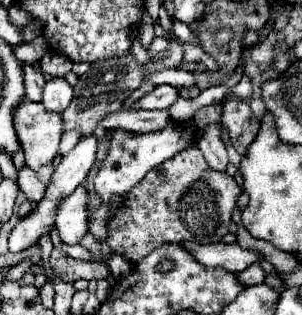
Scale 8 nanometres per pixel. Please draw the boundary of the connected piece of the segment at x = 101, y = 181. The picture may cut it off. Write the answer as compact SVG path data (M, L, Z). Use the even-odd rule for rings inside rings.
M169 120L169 124L163 130L157 130L157 132L131 134L131 132L125 132L125 130L115 130L111 134L107 158L99 164L99 172L93 178L93 188L101 196L101 206L99 206L99 210L95 210L87 218L89 232L97 238L97 242L103 242L107 238L107 226L117 216L121 206L125 204L125 198L129 196L129 190L137 182L141 182L149 170L161 166L165 160L171 160L175 154L179 154L183 148L189 148L189 146L195 146L193 138L183 132L183 124L173 122L173 120ZM113 196L121 198L121 202L115 208L111 208L111 198Z

